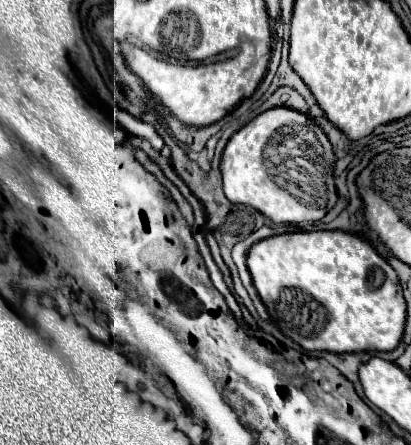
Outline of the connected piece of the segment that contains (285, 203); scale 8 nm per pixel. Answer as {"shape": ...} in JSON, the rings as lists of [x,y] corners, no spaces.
{"shape":[[[273,107],[257,115],[251,123],[241,127],[227,141],[221,157],[223,189],[231,203],[249,205],[265,217],[269,217],[273,223],[319,221],[337,201],[337,191],[333,183],[335,161],[337,159],[333,155],[327,135],[319,125],[313,123],[309,115],[285,107]]]}

